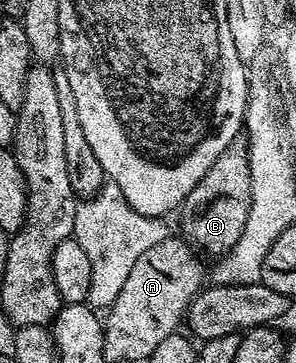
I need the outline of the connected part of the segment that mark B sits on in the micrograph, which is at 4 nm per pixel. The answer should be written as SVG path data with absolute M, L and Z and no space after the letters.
M237 139L217 155L217 163L205 171L205 176L183 201L182 236L190 241L200 254L208 253L211 259L218 259L228 253L241 237L245 229L245 219L249 219L251 206L251 172L249 171L249 155L247 142Z

